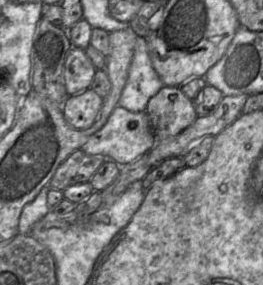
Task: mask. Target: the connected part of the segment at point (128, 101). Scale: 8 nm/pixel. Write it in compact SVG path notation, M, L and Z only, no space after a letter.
M138 36L118 106L135 113L144 112L149 100L164 86L153 67L146 38Z

